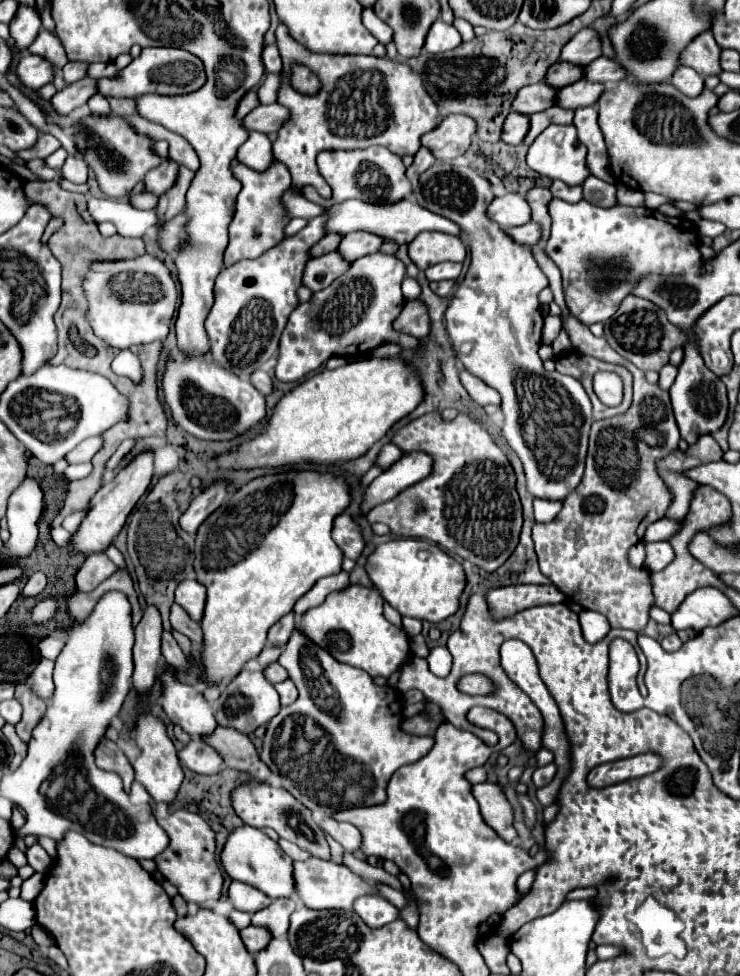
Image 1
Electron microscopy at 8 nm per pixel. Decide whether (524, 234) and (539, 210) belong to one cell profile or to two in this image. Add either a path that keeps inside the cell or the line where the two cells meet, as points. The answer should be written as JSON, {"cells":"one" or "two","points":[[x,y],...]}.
{"cells":"two","points":[[531,221],[533,223],[536,223],[540,229],[540,244]]}

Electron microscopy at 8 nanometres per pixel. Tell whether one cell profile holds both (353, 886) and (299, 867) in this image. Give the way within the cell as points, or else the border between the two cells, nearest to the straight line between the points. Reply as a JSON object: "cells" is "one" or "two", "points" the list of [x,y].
{"cells":"one","points":[[321,896]]}

